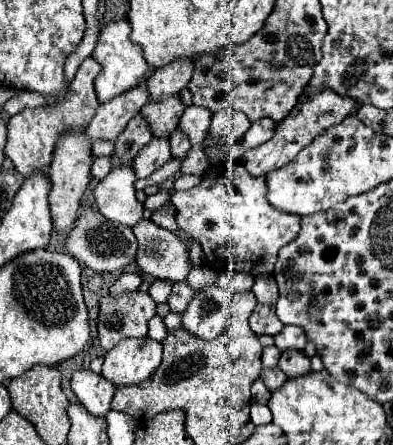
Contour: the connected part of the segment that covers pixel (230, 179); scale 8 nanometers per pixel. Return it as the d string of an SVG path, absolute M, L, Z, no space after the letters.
M236 163L236 167L232 168L232 174L226 174L227 169L225 171L211 169L204 174L197 187L193 187L189 191L175 191L171 195L171 203L177 209L177 225L201 243L209 269L213 269L217 273L243 271L243 273L249 273L255 277L271 275L279 249L297 237L297 233L301 229L301 217L297 217L293 213L283 213L283 211L275 209L273 205L269 205L269 201L265 197L265 191L267 191L265 177L249 175L241 163Z

